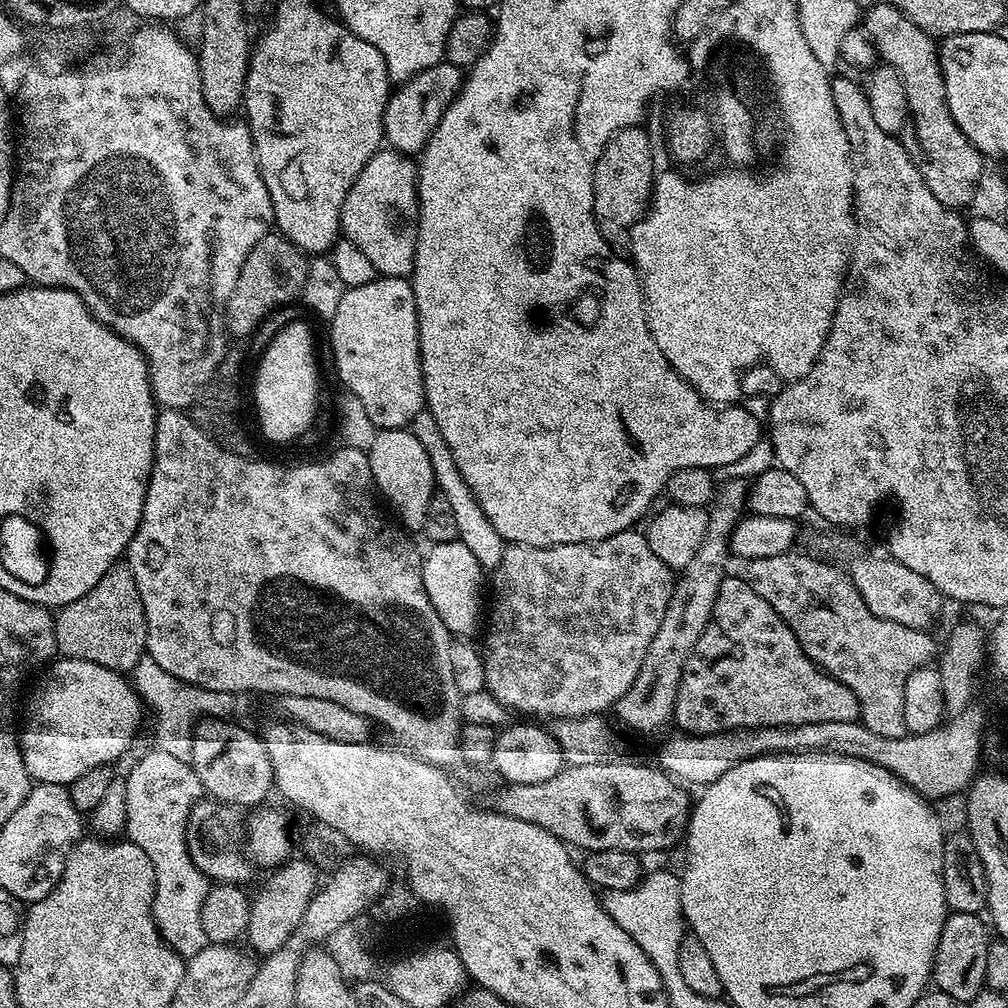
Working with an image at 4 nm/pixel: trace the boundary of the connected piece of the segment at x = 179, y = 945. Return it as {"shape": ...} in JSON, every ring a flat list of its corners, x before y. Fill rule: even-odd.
{"shape":[[153,747,152,752,142,757,132,769,126,773,126,836,133,844,146,850,146,858,154,862,156,871,156,897,152,903,152,917,160,931,160,937,182,957,191,958,198,955,209,945,206,930,202,928,202,906,206,902,206,894,210,887,207,876,194,866,186,846,186,826,190,818,190,810,205,795,202,782,191,764,181,762,178,758,166,754,166,750]]}

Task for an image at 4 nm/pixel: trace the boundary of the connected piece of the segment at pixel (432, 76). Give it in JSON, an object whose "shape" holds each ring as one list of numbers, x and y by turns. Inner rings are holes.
{"shape":[[441,62,418,73,414,78,401,83,400,88,388,97,384,111,384,138,387,147,393,152,403,152,405,156,415,157,423,152,425,144,432,136,438,122,446,110,456,100,464,86,465,73,458,66]]}

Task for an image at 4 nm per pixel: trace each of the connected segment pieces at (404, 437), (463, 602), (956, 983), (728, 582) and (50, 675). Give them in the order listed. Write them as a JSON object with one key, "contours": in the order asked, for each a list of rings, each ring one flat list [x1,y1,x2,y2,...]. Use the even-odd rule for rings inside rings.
{"contours":[[[382,428,377,431,374,446,368,448,367,454,375,491,382,500,384,495,385,502,400,515,401,525,409,524,404,526,419,529,433,496,438,492,434,469,425,447,408,428]],[[459,539,433,544,427,550,429,552,423,557,422,582,434,610,438,610,438,618,442,618,453,637,472,638,476,627,482,624,480,595,486,592,486,570]],[[952,912,944,919,938,950,932,963,932,980,939,991,950,994,958,1002,970,1002,986,985,986,950,990,943,990,928,975,912]],[[732,574,725,575,722,586,718,590,718,602,714,602,714,614,710,618,702,638,698,638,698,646,694,646,694,650,684,667,682,682,678,686,678,698,676,699,675,727,680,727,677,729,684,734,713,736,716,732,730,732,738,728,785,728,791,724,805,724,806,722,850,722,851,720,860,720,858,698,854,698,854,694,842,681,834,679,829,672,819,668,804,653,798,638,790,630,790,626,786,626,784,619,777,614,774,606,770,606,766,602,766,598,762,598,749,586,747,579,740,577,739,580,738,577,732,576]],[[56,658,47,665,46,671,44,681,33,690,28,700,28,713,22,716,22,727,18,732,20,753,30,778,36,784,70,786,82,778,86,770,94,770,103,764,115,765,119,756,127,754,140,728,142,701,121,673,106,670,106,666,98,666,94,662]]]}

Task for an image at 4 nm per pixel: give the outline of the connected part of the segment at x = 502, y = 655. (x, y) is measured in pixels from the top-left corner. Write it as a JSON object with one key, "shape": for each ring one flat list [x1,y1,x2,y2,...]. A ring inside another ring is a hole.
{"shape":[[629,530,619,532,605,540,597,540,586,544,563,544,562,546,550,546,549,548,531,548,530,546,522,546,521,544,508,544,502,554,502,562,498,562,498,566,490,576,490,596,492,592,492,613,487,613,486,628,488,624,488,633,484,636,484,644,482,643,482,655,484,658,484,669,486,670,486,682,484,687,497,702,503,704,505,708,513,713,525,712,525,717,540,718,536,716,552,716,551,718,578,718,579,716,594,716,597,714,607,713,614,705,620,701,622,694,626,694,626,690,630,690,630,682,634,682,634,678,638,678,638,666,642,666,642,658,646,658,646,646,650,646,654,634,658,634,658,626,662,626,662,617,666,614,666,606,670,606,670,598,672,597,672,585,674,583,673,569,666,566,666,562,662,562,662,558,658,558,658,554,654,554,654,550,650,550,647,535,640,530]]}

